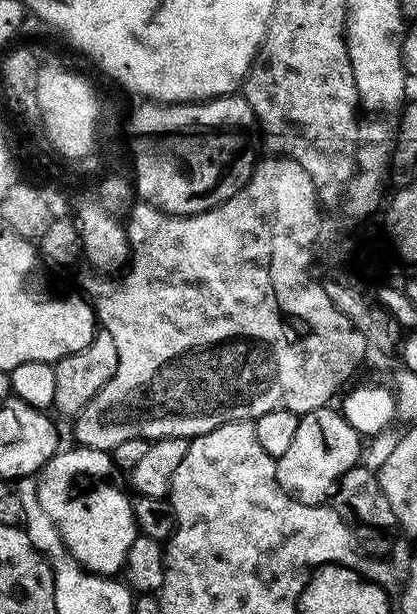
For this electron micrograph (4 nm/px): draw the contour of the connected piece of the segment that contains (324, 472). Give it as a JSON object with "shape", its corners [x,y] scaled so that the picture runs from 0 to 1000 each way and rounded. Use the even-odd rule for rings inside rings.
{"shape":[[[787,660],[717,678],[712,705],[703,705],[703,718],[674,749],[674,779],[724,819],[775,822],[794,816],[813,785],[861,754],[866,710],[799,664]]]}

